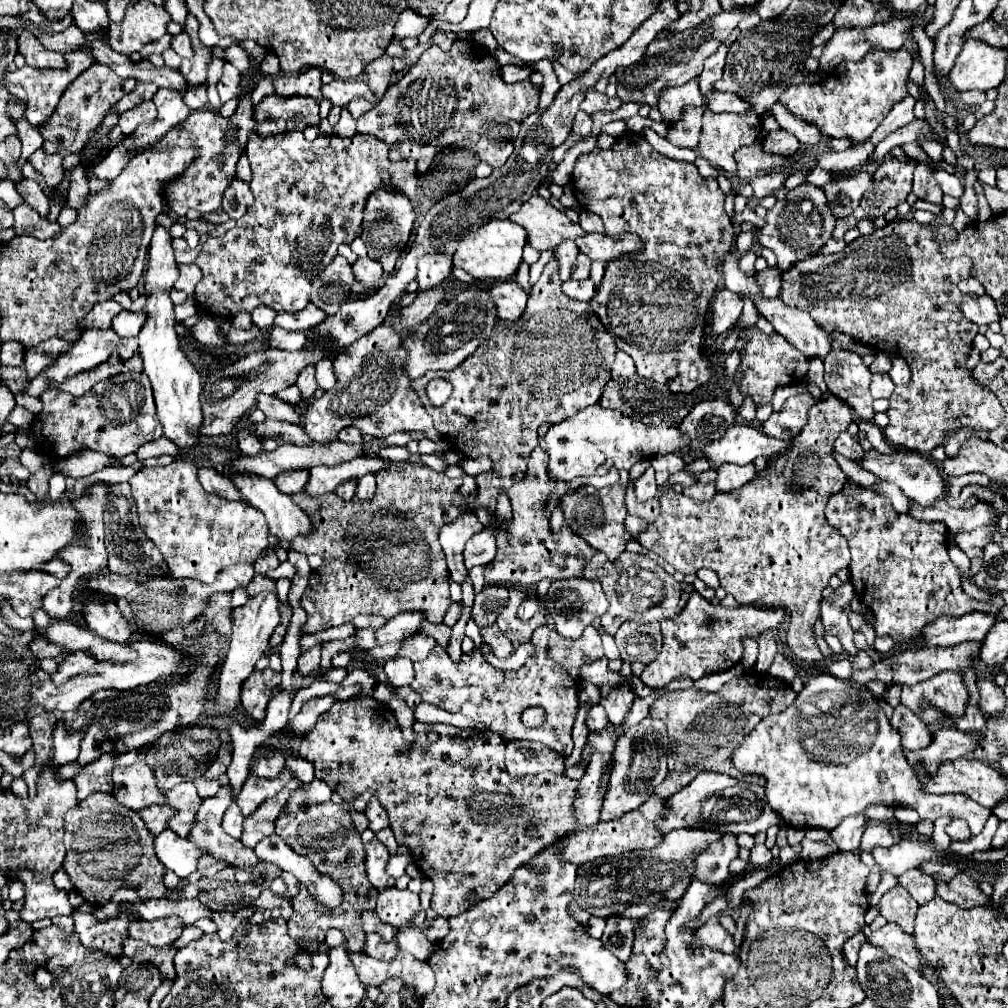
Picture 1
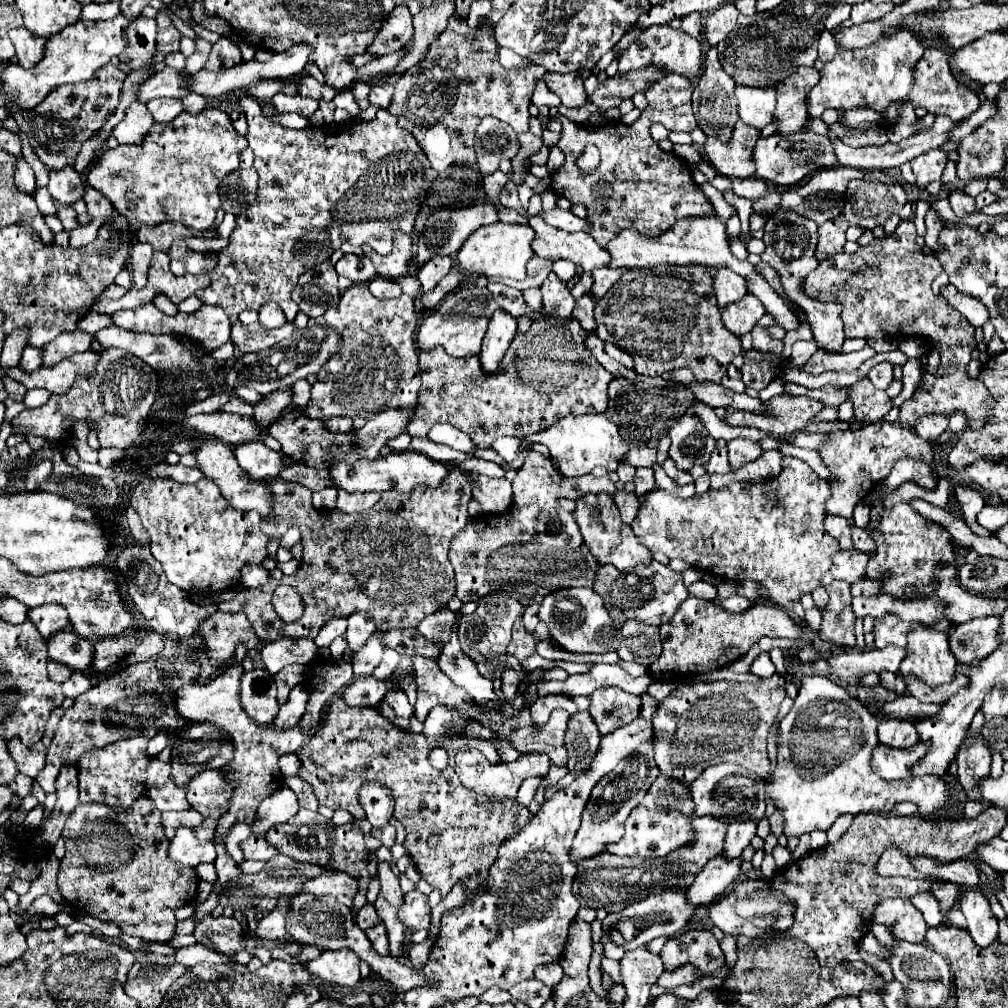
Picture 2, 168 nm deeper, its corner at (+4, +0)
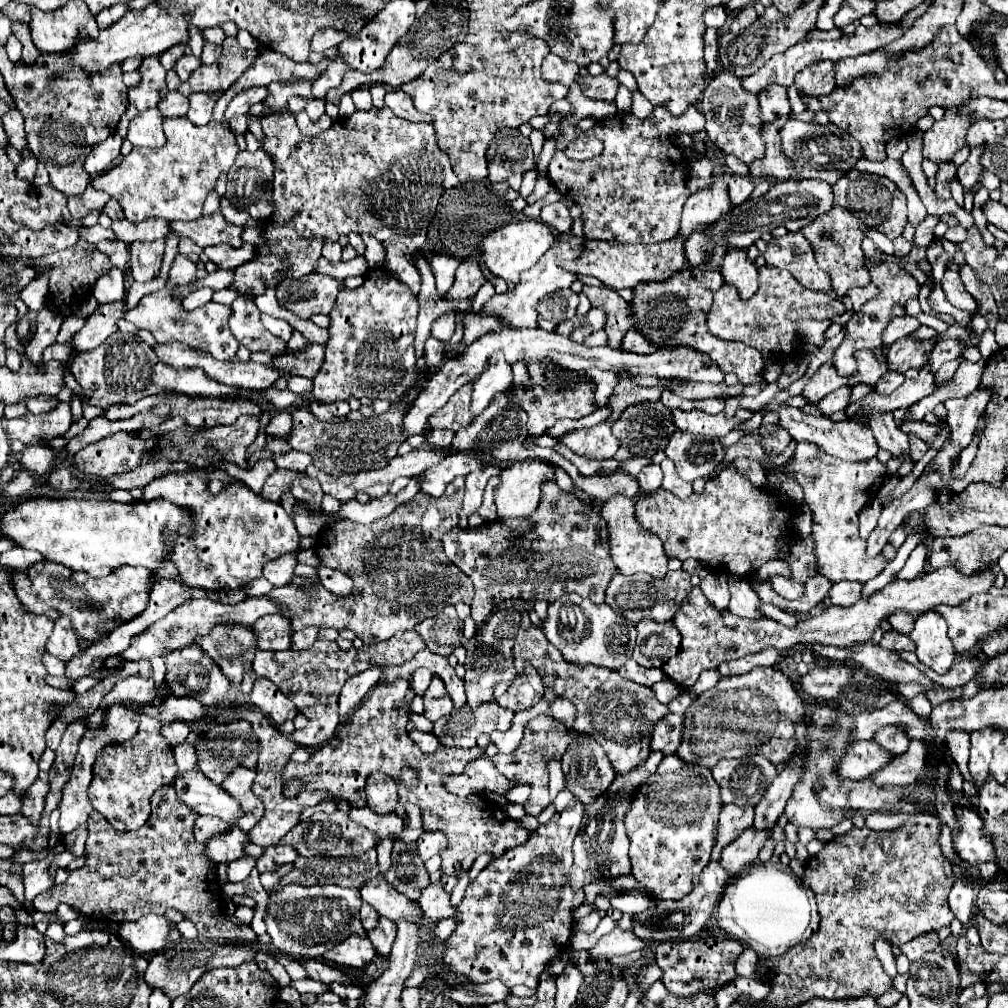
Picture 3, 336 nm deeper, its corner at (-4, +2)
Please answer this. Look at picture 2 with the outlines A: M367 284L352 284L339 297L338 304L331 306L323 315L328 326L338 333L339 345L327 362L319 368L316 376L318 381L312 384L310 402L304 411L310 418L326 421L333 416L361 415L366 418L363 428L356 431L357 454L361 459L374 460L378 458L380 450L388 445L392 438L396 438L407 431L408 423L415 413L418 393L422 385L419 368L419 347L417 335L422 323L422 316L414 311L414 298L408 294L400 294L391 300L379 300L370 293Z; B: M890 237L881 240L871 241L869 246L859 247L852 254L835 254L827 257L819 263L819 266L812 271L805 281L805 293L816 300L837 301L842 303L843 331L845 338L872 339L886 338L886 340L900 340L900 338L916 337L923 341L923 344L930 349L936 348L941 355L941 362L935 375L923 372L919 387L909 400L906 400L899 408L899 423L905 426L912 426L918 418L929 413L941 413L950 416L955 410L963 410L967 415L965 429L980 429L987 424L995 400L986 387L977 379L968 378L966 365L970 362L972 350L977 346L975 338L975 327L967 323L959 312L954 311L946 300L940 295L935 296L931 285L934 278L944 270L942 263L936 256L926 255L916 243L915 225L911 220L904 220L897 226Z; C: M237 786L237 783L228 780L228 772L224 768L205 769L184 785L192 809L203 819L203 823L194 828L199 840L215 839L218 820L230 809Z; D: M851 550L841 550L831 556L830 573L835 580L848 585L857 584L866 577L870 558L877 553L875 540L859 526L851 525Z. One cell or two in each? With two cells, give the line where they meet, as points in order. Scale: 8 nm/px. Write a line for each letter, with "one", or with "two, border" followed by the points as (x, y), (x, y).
A: two, border (414, 409), (388, 408), (379, 411), (367, 420)
B: one
C: one
D: one

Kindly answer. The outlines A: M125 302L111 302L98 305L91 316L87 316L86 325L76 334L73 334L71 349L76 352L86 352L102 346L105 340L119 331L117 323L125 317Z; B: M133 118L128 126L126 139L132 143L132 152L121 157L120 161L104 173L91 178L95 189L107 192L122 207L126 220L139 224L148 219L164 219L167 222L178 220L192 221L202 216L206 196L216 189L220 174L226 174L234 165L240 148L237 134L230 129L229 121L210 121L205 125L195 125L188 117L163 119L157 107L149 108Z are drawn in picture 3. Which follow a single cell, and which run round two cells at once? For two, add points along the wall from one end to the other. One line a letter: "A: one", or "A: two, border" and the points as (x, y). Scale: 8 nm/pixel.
A: one
B: two, border (163, 119), (162, 131), (165, 141), (162, 145), (154, 148), (146, 146), (134, 147)

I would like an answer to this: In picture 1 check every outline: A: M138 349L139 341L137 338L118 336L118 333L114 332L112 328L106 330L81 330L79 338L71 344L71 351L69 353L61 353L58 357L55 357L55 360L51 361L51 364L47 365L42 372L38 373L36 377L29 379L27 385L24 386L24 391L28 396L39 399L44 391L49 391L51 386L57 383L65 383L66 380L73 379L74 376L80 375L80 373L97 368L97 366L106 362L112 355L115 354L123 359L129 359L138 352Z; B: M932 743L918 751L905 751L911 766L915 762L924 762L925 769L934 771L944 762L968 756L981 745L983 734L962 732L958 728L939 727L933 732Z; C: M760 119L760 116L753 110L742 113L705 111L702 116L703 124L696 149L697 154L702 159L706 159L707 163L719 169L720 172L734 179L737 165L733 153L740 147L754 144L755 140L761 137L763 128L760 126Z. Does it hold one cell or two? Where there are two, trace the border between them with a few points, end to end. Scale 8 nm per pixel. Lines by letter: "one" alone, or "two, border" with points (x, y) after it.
A: one
B: one
C: one

